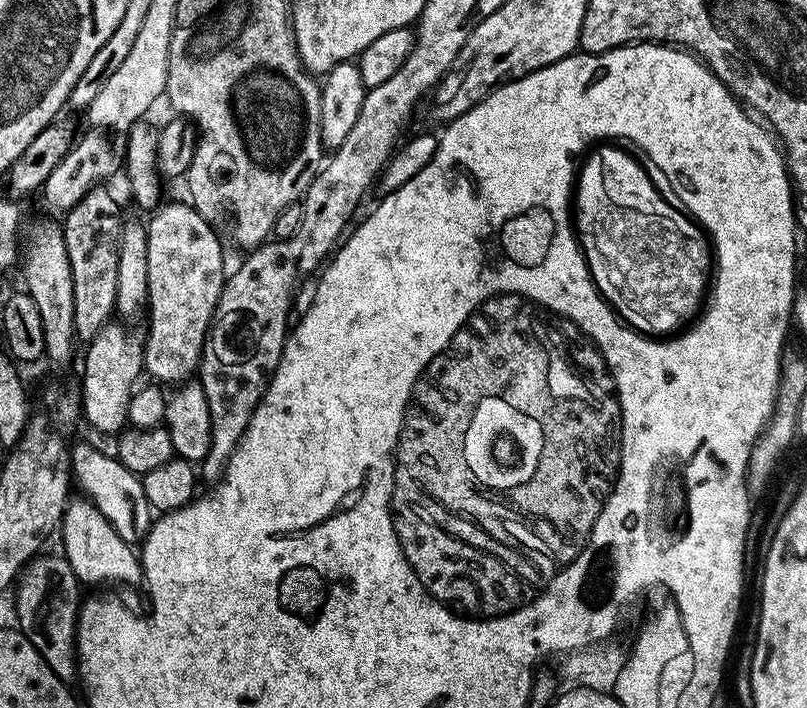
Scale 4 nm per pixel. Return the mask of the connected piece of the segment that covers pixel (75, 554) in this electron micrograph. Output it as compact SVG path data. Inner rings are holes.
M87 498L79 499L69 499L68 507L64 510L64 518L60 521L58 529L58 536L64 539L62 555L67 560L70 570L74 570L74 574L79 578L81 585L84 586L88 586L88 584L136 583L139 585L144 579L144 566L140 563L137 549L125 542L122 534L118 534L118 530L114 530L114 526L110 526L106 514L102 514L102 510L93 506L91 500Z

